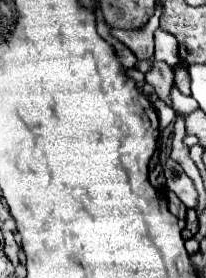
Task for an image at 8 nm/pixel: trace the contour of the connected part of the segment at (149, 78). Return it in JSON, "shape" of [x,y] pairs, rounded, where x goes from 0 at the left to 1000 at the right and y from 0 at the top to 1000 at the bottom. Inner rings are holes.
{"shape":[[[743,219],[733,248],[704,263],[704,291],[752,313],[772,356],[791,356],[811,378],[830,378],[830,363],[820,363],[820,320],[840,306],[840,248],[811,227]]]}

